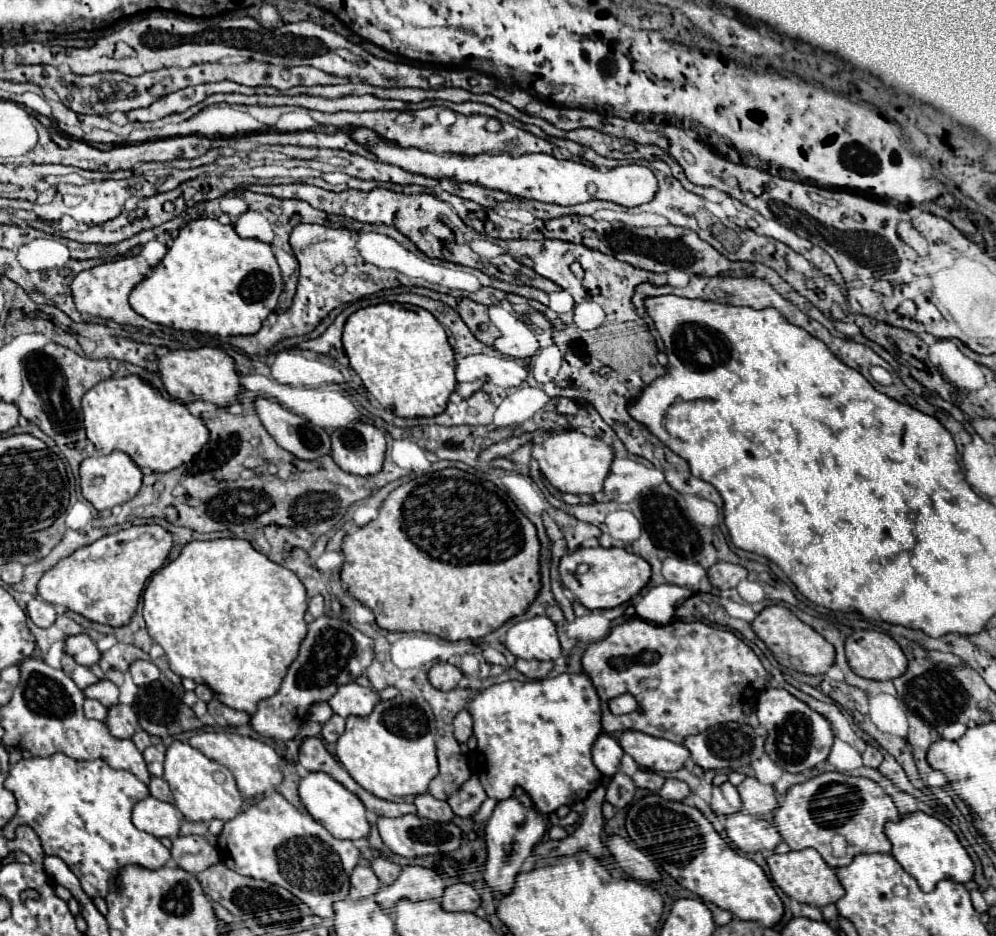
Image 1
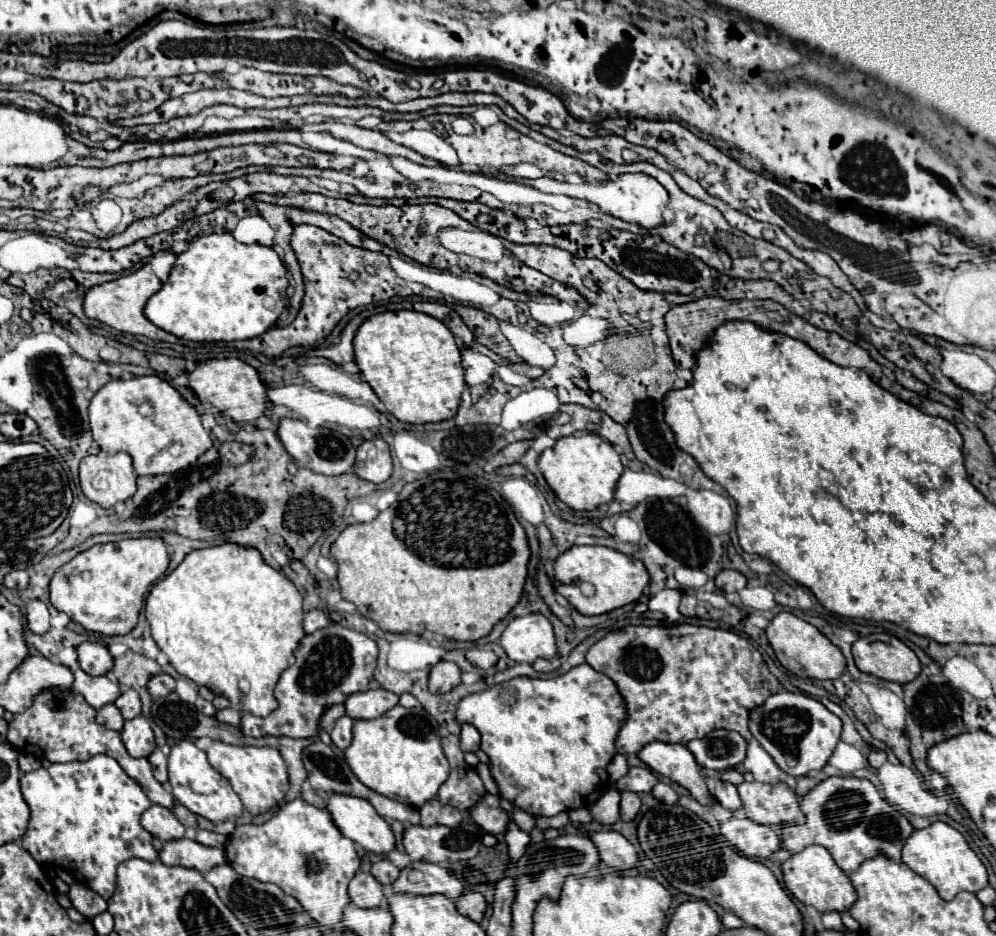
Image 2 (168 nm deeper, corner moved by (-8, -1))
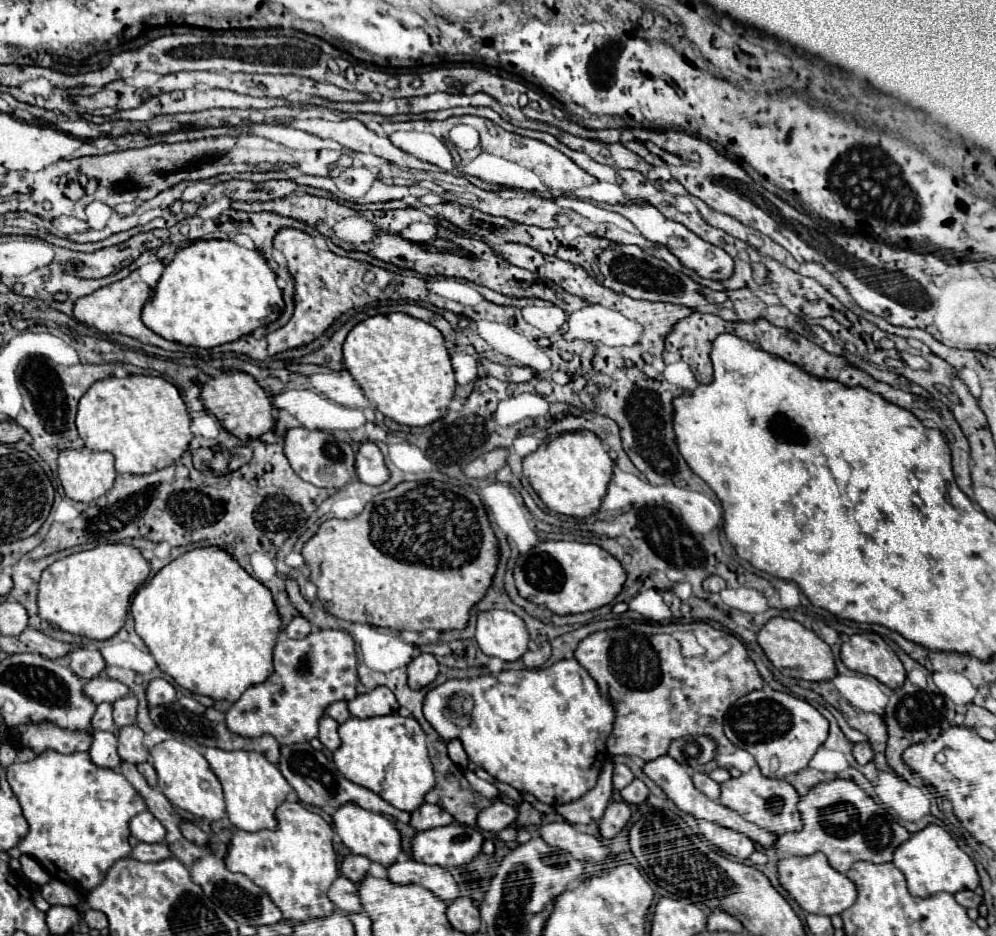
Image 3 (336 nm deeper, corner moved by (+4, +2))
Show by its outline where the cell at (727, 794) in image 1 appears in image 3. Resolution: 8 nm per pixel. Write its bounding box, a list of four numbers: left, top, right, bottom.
[693,772,721,802]

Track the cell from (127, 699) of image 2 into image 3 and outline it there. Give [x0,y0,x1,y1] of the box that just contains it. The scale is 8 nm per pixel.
[113,694,137,728]

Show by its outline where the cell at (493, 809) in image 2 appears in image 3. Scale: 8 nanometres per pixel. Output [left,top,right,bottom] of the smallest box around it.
[477,802,517,834]

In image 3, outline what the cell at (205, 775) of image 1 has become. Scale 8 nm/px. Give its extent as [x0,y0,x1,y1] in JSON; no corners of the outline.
[151,740,225,822]

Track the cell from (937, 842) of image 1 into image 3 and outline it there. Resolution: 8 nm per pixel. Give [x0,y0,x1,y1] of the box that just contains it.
[893,824,979,898]

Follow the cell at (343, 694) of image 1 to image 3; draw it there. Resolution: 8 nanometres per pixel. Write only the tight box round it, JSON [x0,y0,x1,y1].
[349,686,399,718]

